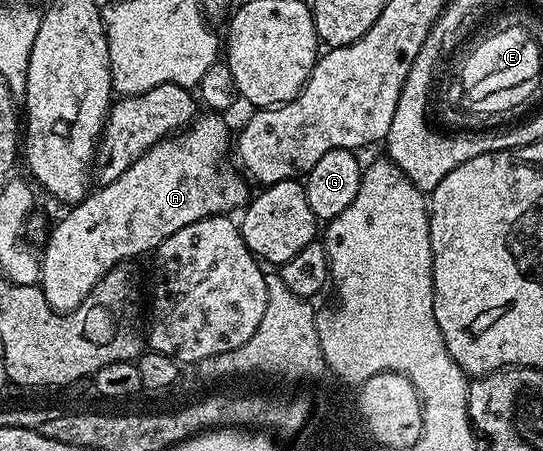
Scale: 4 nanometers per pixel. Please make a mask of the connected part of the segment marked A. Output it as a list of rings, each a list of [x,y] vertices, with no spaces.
[[[216,113],[201,114],[175,137],[158,141],[150,150],[142,153],[142,157],[138,157],[138,161],[134,161],[134,165],[130,165],[122,177],[103,184],[99,188],[101,191],[93,190],[79,203],[65,210],[68,212],[57,221],[48,244],[39,256],[38,286],[53,311],[73,311],[95,289],[105,273],[118,265],[127,264],[127,259],[135,255],[155,252],[178,229],[212,215],[227,216],[234,212],[235,207],[240,209],[247,204],[250,198],[249,180],[231,162],[224,163],[224,158],[230,155],[230,135],[228,139],[228,127],[220,119],[223,118]]]

